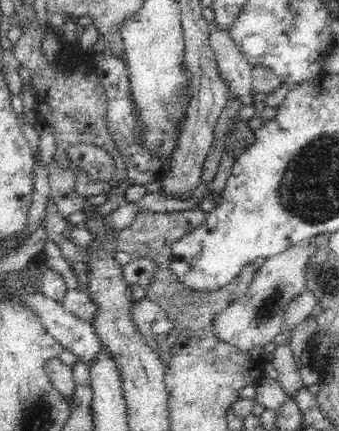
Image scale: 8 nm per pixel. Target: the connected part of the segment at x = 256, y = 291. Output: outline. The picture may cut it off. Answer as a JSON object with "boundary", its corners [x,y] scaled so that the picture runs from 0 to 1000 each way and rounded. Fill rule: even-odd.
{"boundary":[[[920,557],[858,568],[835,587],[782,601],[773,619],[752,629],[752,643],[729,673],[699,698],[664,712],[628,745],[628,770],[640,789],[676,791],[705,810],[776,805],[829,773],[844,708],[885,680],[903,675],[897,624],[912,596],[926,594]]]}

